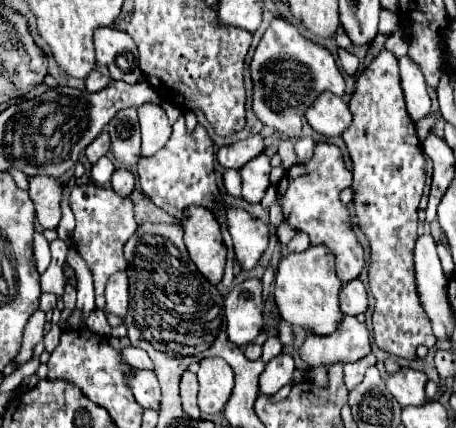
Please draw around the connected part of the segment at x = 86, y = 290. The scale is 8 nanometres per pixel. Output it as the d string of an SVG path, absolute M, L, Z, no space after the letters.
M74 248L68 250L68 264L72 266L76 274L76 290L78 290L78 302L76 308L88 316L94 310L94 286L92 286L92 272L86 268L86 262L78 256Z

